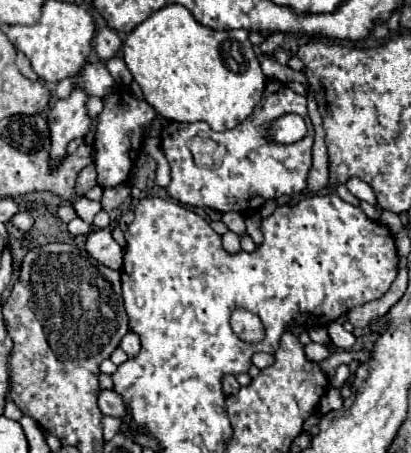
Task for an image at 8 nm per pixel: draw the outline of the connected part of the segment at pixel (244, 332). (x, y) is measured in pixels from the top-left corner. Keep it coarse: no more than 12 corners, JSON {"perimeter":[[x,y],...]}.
{"perimeter":[[237,309],[235,333],[241,339],[259,339],[257,315]]}

